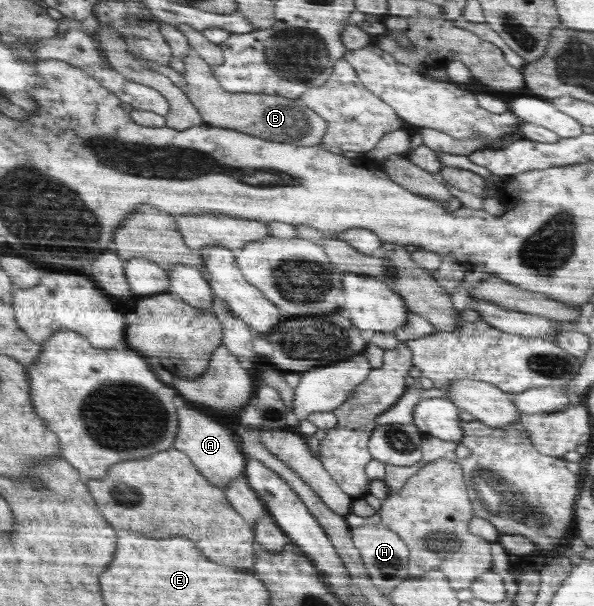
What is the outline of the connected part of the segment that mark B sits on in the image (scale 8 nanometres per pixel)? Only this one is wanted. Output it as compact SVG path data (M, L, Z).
M190 46L184 60L184 74L179 74L170 66L146 62L146 60L139 62L142 66L169 77L195 105L204 125L244 132L246 135L261 137L262 140L294 144L298 147L318 146L322 142L327 121L313 109L300 104L301 98L291 100L274 94L228 93L214 77L212 67L208 66Z

